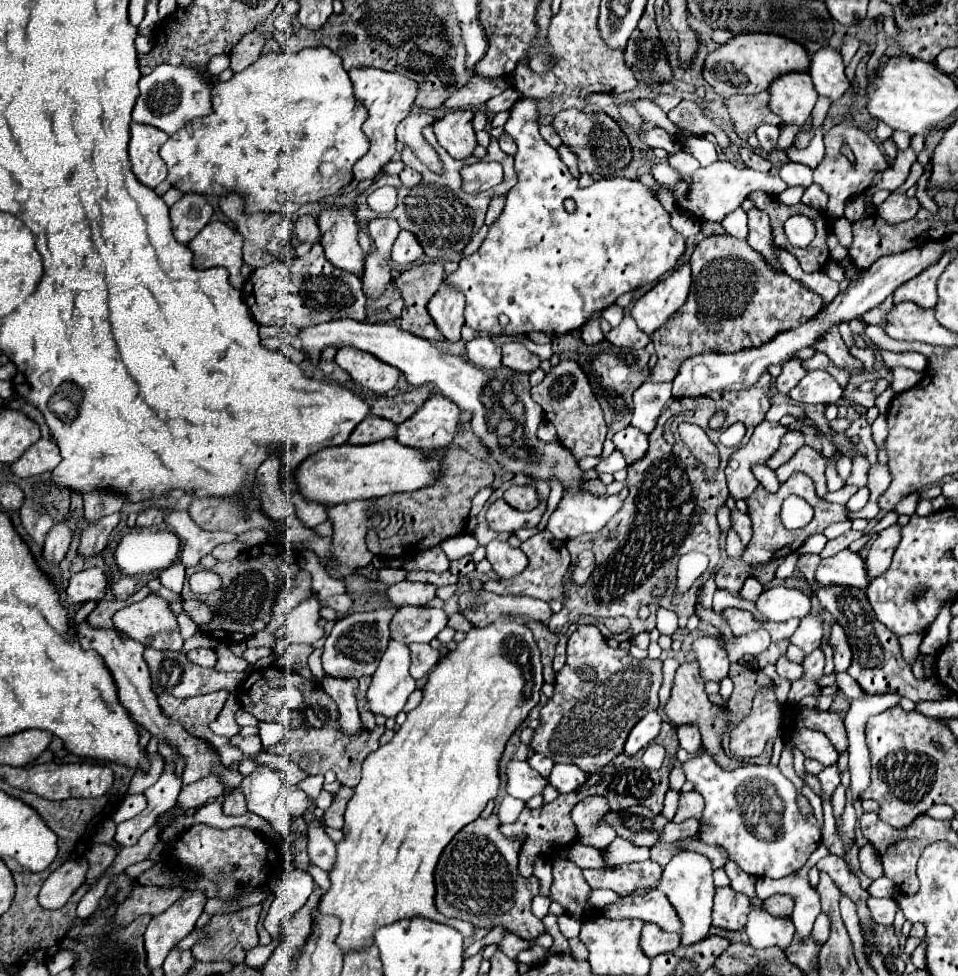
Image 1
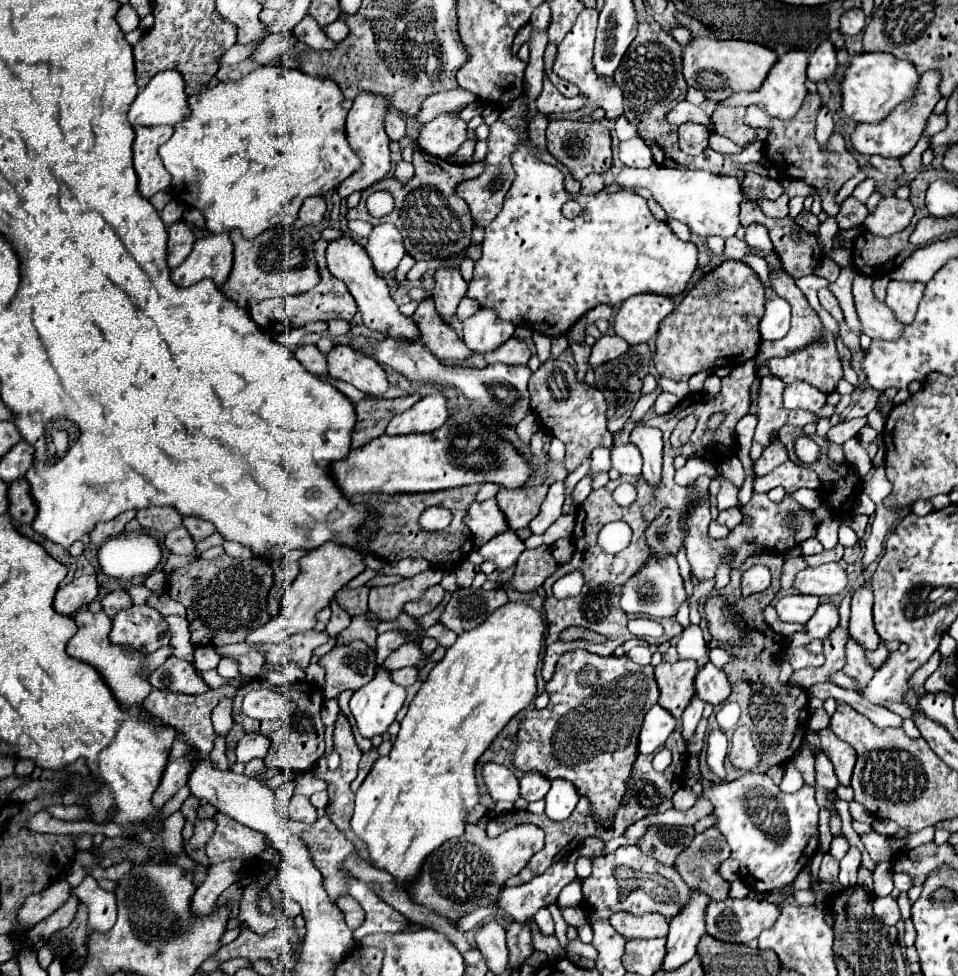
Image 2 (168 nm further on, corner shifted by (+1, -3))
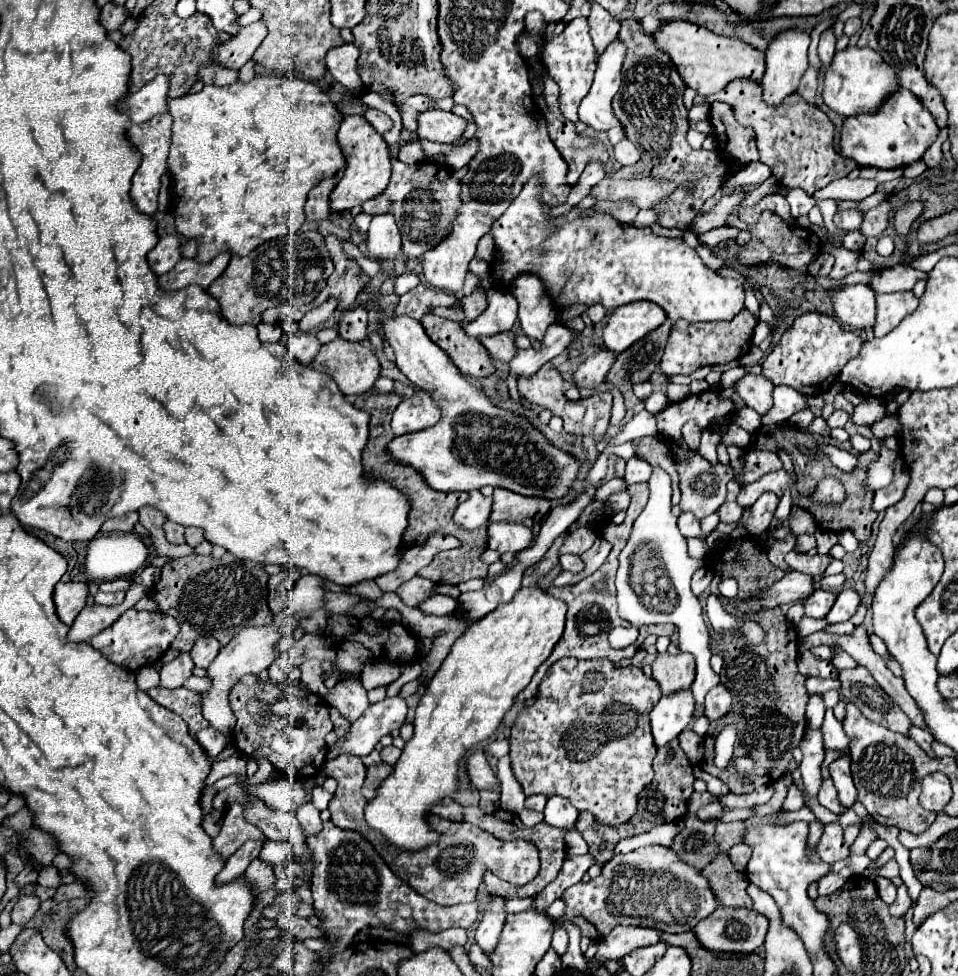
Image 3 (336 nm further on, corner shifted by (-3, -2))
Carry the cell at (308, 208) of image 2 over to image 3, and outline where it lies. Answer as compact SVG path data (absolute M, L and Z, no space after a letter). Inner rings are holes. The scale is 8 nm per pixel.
M330 176L330 178L320 180L320 182L308 192L308 200L306 200L306 208L304 208L306 220L310 220L310 222L320 222L320 220L326 220L326 218L330 216L328 196L330 196L330 192L334 190L334 186L336 186L336 176Z

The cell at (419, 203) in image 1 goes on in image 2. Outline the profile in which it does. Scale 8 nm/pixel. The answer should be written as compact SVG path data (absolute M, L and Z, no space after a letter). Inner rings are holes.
M414 143L414 179L408 185L398 183L394 177L386 177L380 183L374 183L372 187L362 191L362 199L356 207L352 207L346 215L348 221L362 219L368 223L380 223L380 221L390 221L394 223L402 237L404 237L404 247L406 251L416 259L442 259L442 257L452 257L460 251L464 251L472 243L472 215L468 209L468 203L456 195L456 175L480 175L484 171L484 161L476 161L470 165L456 165L450 161L442 159L432 159L426 151L420 149L418 143ZM374 191L390 191L396 199L396 207L388 217L374 219L366 211L366 199Z

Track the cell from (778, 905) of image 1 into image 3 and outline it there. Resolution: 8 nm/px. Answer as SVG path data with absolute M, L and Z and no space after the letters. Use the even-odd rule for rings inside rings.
M720 906L712 916L704 918L694 928L694 934L702 944L702 948L712 952L740 952L740 954L750 954L758 946L762 946L766 932L768 932L768 920L762 914L756 914L756 910L726 908L726 906Z

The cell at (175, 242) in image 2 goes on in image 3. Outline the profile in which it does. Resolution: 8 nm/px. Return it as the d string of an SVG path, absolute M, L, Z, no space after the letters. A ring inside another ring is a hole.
M164 236L148 254L148 264L156 276L166 274L176 266L180 260L180 238L174 236Z

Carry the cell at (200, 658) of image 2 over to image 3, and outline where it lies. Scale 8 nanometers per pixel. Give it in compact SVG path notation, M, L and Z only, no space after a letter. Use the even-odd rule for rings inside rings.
M200 636L198 642L192 646L190 654L192 654L192 660L198 668L208 668L208 664L216 658L220 650L220 642L212 636Z

